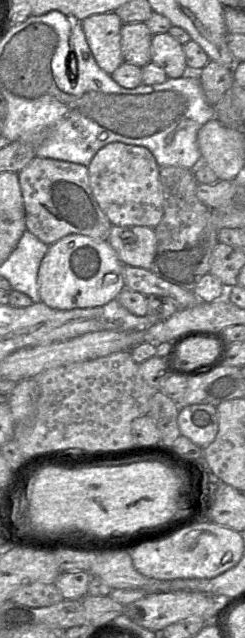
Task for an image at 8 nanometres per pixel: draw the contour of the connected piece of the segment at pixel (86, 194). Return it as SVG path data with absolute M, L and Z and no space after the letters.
M36 156L18 172L18 179L23 198L26 230L40 241L51 245L69 234L108 241L112 225L92 194L87 167Z

